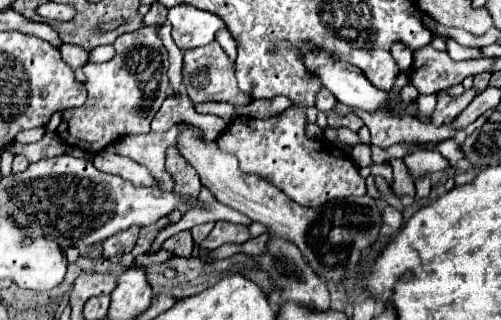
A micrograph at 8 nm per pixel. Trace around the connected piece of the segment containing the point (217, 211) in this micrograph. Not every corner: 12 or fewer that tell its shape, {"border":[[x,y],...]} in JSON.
{"border":[[200,191],[202,207],[186,211],[180,223],[159,233],[148,255],[159,251],[168,237],[206,221],[250,225],[244,213],[218,203]]}

